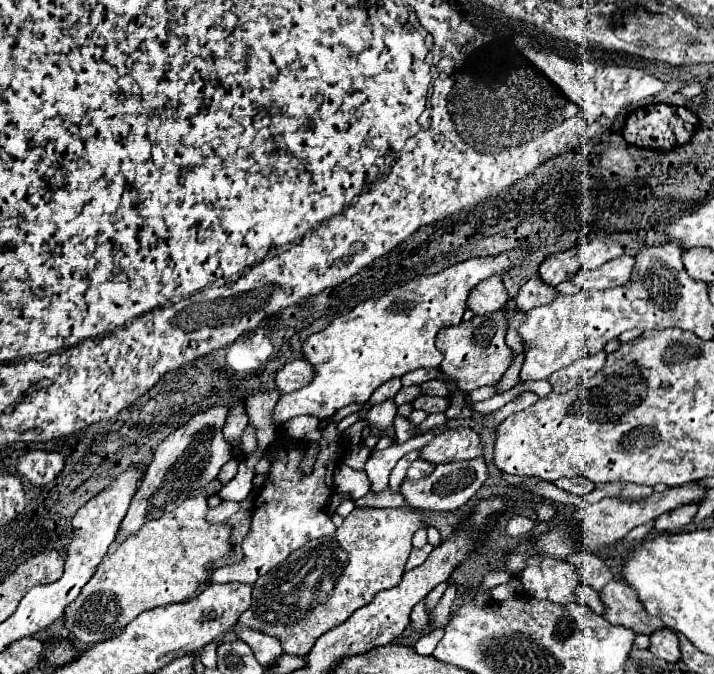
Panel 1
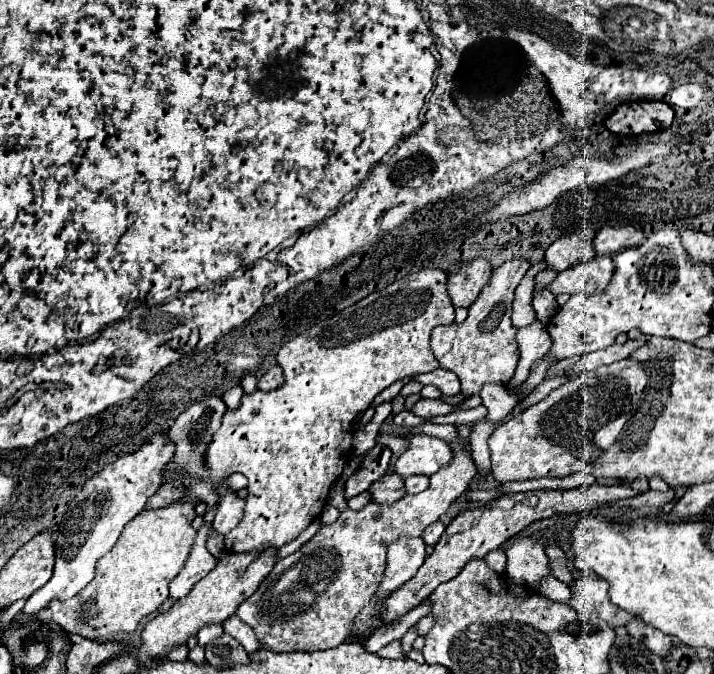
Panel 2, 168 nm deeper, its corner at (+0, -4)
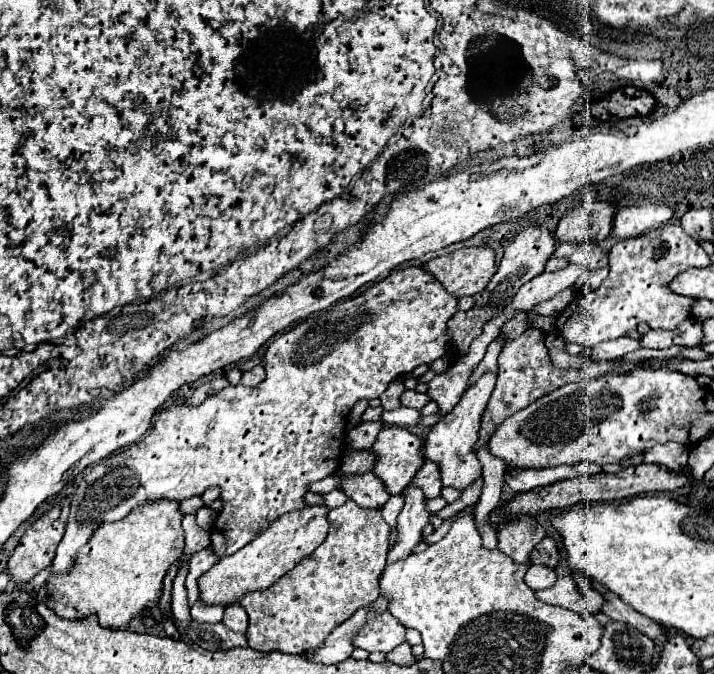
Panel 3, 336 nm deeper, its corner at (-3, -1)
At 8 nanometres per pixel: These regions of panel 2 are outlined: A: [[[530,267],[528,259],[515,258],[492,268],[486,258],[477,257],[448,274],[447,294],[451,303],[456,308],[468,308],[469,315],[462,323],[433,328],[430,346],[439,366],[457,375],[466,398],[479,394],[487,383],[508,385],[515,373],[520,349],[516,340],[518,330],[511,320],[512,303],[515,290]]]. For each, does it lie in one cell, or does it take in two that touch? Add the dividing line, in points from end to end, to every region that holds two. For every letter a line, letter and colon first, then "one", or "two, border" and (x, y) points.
A: two, border (492, 268), (484, 287), (468, 308)

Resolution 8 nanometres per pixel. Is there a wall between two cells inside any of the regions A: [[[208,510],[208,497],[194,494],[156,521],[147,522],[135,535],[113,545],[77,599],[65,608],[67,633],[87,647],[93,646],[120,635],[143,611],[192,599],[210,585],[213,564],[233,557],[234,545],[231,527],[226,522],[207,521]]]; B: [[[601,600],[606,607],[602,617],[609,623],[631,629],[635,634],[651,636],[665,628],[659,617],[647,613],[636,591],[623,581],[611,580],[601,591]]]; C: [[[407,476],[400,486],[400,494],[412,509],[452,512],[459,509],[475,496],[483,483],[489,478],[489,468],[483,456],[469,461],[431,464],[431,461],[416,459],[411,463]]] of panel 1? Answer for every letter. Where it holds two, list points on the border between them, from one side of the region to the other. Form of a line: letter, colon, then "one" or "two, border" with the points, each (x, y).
A: one
B: one
C: two, border (436, 466), (426, 476), (416, 480), (406, 478)

